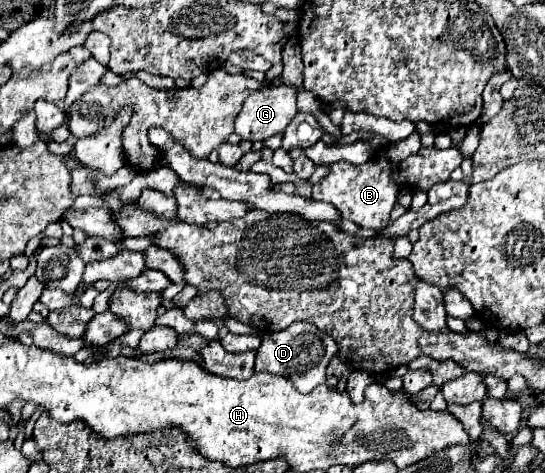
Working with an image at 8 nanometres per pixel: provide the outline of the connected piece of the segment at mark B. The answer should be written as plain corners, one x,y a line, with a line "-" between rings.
423,147
417,155
411,155
401,163
391,163
385,157
385,151
381,151
375,159
363,165
337,161
331,165
331,173
319,185
313,185
313,199
331,203
341,213
343,219
349,219
363,229
381,229
389,223
389,213
395,205
399,185
427,191
435,183
447,181
451,171
457,169
459,165
461,165
461,153
453,147
445,151
437,147

